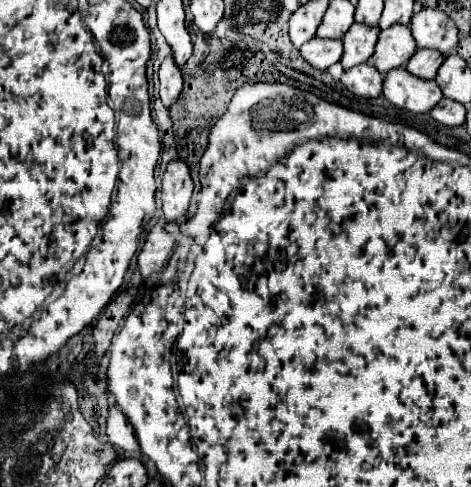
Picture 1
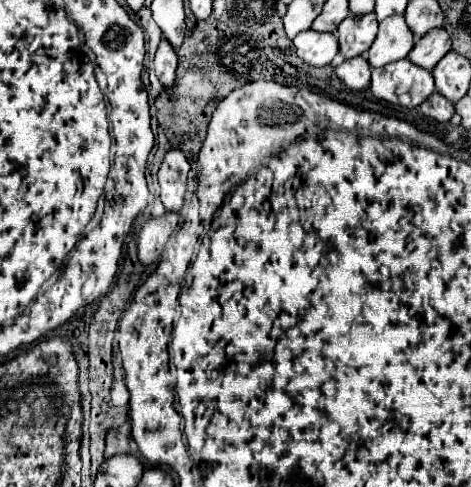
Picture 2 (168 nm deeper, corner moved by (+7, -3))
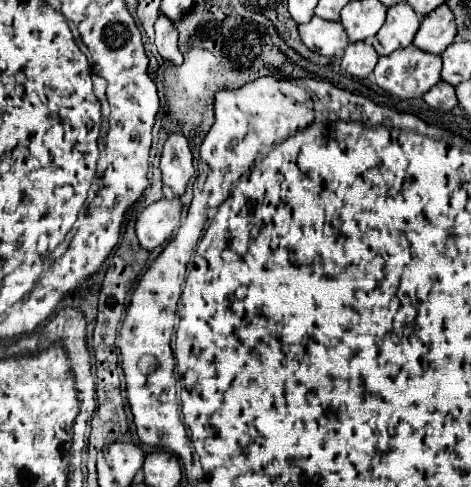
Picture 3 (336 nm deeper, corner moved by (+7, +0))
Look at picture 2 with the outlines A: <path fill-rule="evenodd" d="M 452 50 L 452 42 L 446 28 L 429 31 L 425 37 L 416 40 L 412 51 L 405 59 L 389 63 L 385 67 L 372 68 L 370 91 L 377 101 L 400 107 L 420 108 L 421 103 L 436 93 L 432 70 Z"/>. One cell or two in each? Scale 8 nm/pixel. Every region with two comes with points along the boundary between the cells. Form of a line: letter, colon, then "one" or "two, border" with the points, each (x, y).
A: two, border (405, 58), (418, 65), (431, 71)

